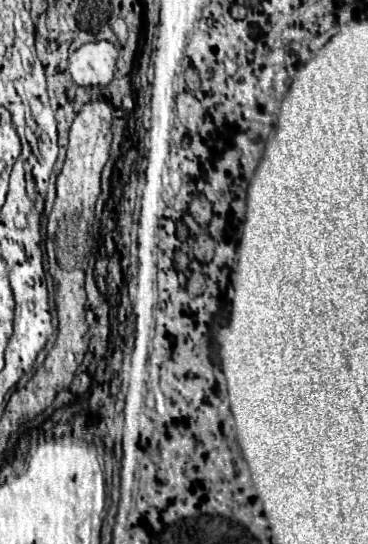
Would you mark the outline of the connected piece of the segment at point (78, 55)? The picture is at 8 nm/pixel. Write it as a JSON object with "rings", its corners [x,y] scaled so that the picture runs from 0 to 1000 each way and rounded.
{"rings":[[[304,77],[228,81],[190,103],[190,136],[212,158],[288,158],[310,143],[315,107]]]}

